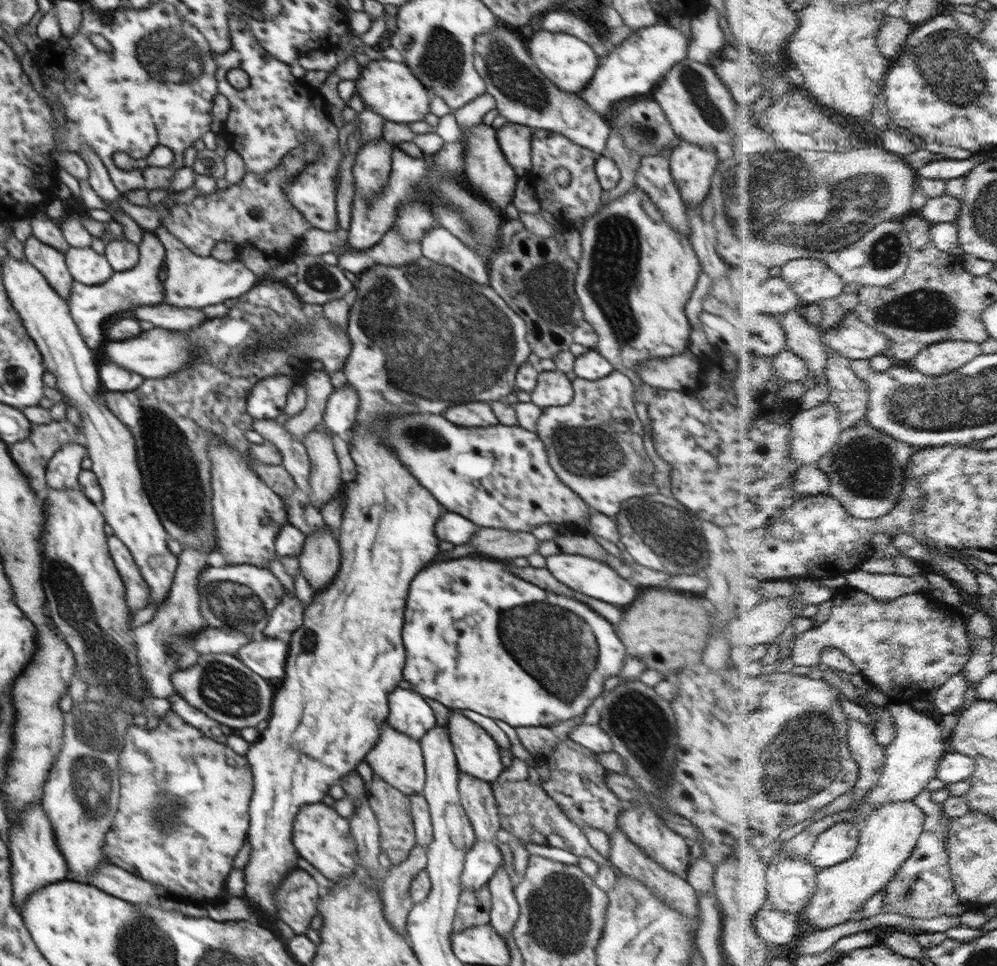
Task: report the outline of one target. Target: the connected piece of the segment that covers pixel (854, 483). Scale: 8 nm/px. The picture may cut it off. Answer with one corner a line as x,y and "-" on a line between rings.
862,421
843,432
841,442
820,462
821,470
830,478
829,493
841,500
852,516
872,520
889,515
901,502
907,469
898,462
898,439
888,432

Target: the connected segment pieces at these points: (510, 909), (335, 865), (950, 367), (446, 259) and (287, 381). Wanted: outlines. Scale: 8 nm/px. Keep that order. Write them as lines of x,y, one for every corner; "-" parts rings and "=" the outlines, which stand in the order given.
503,865
497,868
497,871
492,878
489,880
487,885
489,886
489,891
491,892
491,909
490,909
490,921
489,924
492,928
498,931
498,934
506,941
506,936
508,933
514,929
516,922
519,918
519,904
516,900
515,894
513,893
512,882
510,881
510,876
504,868
=
322,801
300,807
293,822
293,845
300,857
332,881
348,878
357,868
357,844
349,820
=
948,339
922,351
913,365
930,376
942,376
960,370
981,354
981,343
=
446,228
430,229
421,241
421,249
427,260
449,266
470,280
489,286
487,262
=
290,375
259,380
249,392
246,408
254,420
275,419
285,409
288,393
296,384

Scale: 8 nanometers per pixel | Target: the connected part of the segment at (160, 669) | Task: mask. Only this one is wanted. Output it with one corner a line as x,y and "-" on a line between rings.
186,545
182,547
182,551
177,556
175,580
165,603
158,607
149,623
132,630
137,645
136,656
140,676
146,682
146,688
151,696
161,699
168,699
177,693
174,684
170,682
172,674
176,671
184,671
199,662
200,655
194,650
192,638
208,626
207,620
200,612
199,576
209,566
209,552
202,547
194,548

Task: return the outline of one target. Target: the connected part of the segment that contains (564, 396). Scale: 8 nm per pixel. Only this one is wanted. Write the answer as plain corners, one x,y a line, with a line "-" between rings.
542,371
530,393
531,401
543,409
570,404
574,398
573,384
562,371

